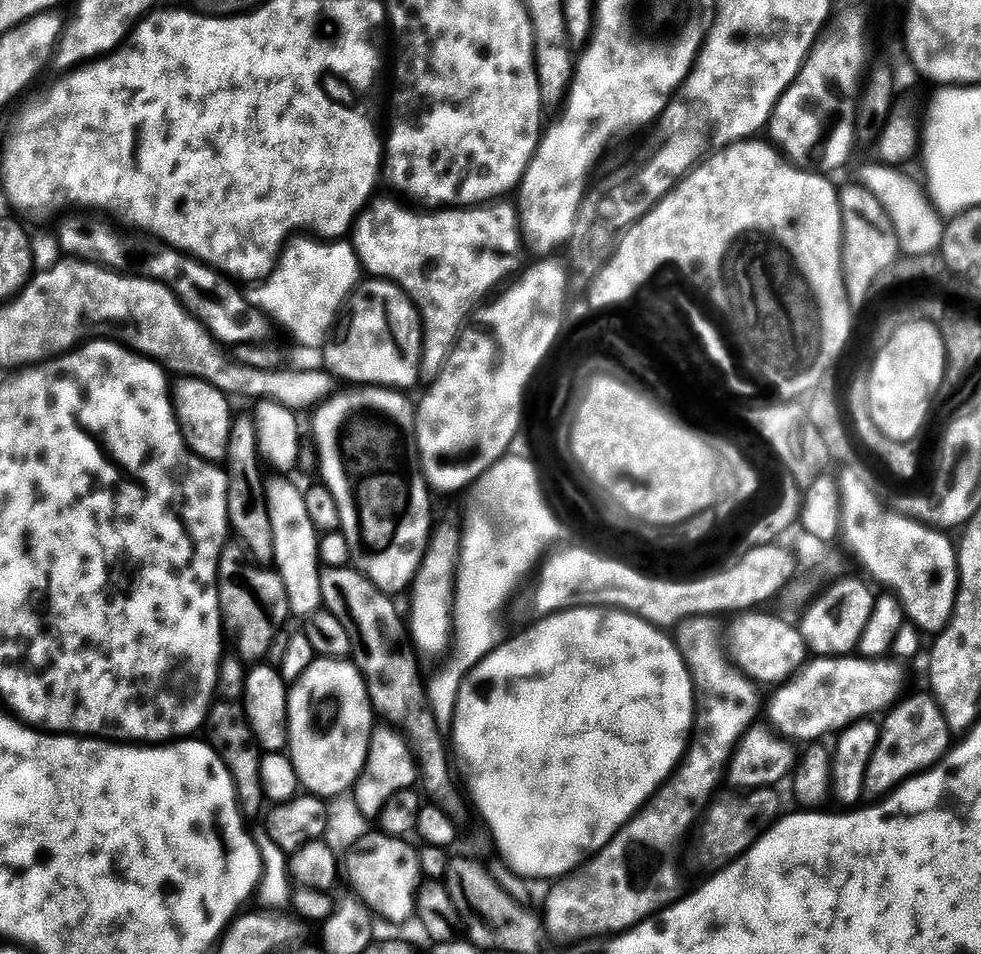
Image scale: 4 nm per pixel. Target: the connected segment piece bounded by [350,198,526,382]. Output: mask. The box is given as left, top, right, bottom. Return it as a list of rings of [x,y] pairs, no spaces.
[[[373,199],[360,213],[350,233],[350,243],[356,251],[356,257],[360,259],[361,269],[369,277],[396,284],[419,310],[420,324],[424,328],[424,353],[420,374],[425,381],[431,382],[437,380],[443,372],[444,363],[456,347],[461,332],[473,313],[481,307],[485,299],[483,296],[491,288],[499,289],[511,272],[519,273],[525,267],[526,240],[521,231],[520,213],[515,203],[504,204],[508,202],[492,202],[487,206],[470,208],[456,206],[451,210],[411,212],[406,205],[399,204],[396,200],[380,199]]]

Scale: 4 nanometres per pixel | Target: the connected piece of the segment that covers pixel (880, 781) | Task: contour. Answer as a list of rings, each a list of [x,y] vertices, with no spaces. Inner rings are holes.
[[[927,699],[920,700],[917,704],[908,700],[904,705],[901,703],[899,707],[889,711],[883,717],[880,741],[876,747],[876,753],[870,758],[870,766],[864,783],[865,793],[869,797],[876,798],[885,790],[899,788],[905,780],[925,771],[926,766],[940,763],[949,752],[948,719],[944,717],[944,712],[935,699]]]

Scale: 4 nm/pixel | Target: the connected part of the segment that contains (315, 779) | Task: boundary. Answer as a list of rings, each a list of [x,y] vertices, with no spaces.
[[[327,658],[321,659],[310,670],[306,670],[306,674],[302,674],[302,678],[298,678],[289,687],[288,690],[288,746],[287,755],[292,757],[294,762],[294,770],[298,770],[298,778],[300,779],[301,789],[305,793],[319,796],[321,798],[329,798],[328,796],[344,796],[355,789],[356,784],[360,781],[360,775],[364,773],[364,767],[368,761],[368,751],[372,748],[372,733],[374,731],[374,713],[372,711],[372,700],[368,696],[368,687],[362,678],[362,674],[358,671],[355,664],[351,662],[337,662]]]

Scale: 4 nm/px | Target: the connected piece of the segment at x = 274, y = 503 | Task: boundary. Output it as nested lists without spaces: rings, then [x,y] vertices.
[[[269,479],[268,509],[270,510],[270,524],[274,526],[274,561],[275,571],[279,572],[286,592],[290,598],[292,616],[311,618],[321,611],[324,599],[322,598],[322,582],[320,574],[320,537],[314,522],[310,522],[310,514],[306,511],[306,498],[303,491],[291,484],[291,479]]]

